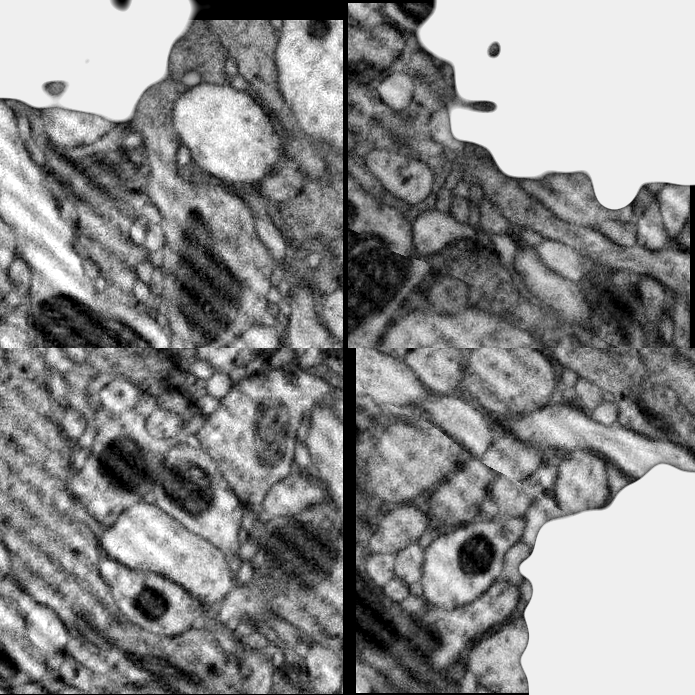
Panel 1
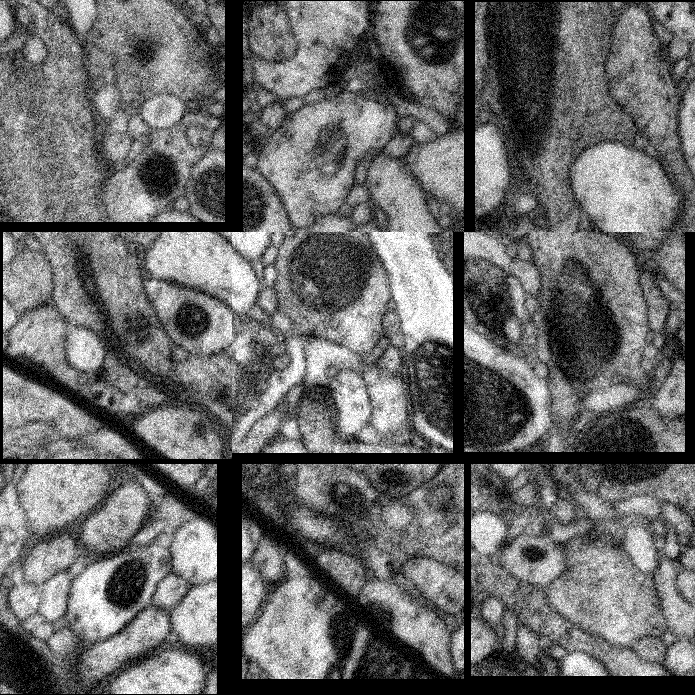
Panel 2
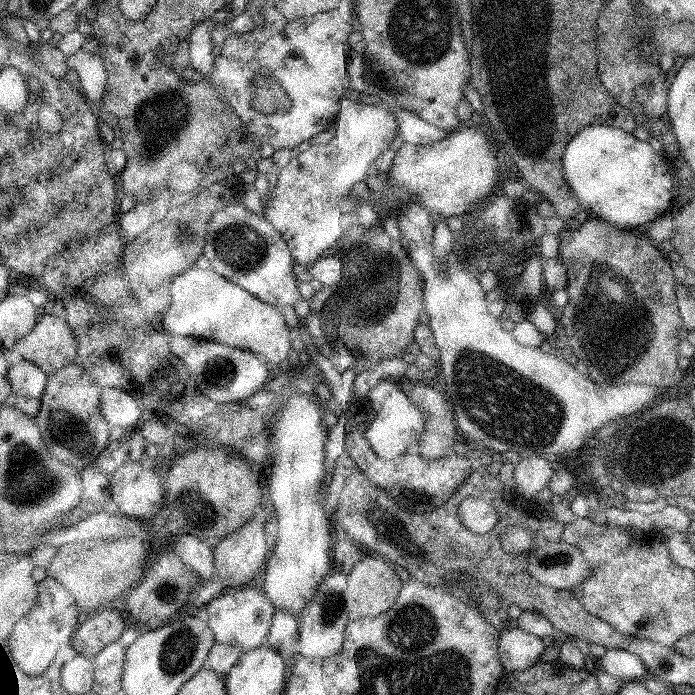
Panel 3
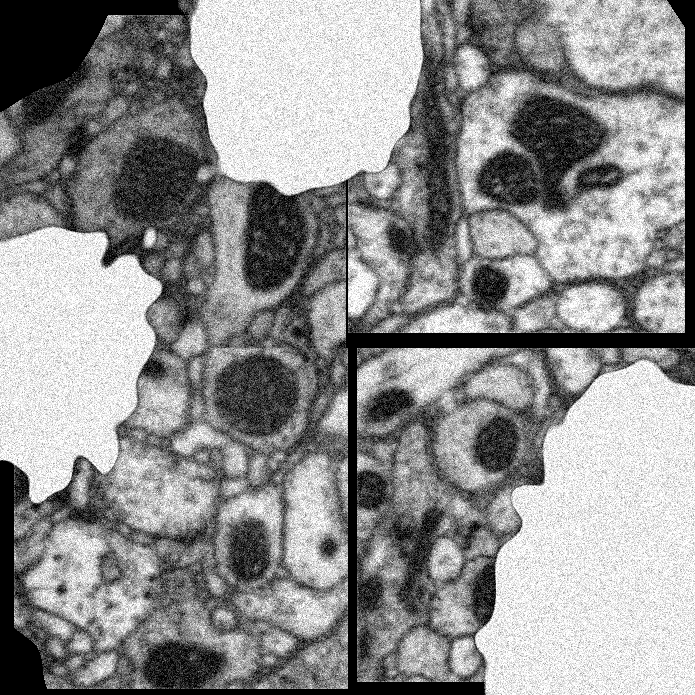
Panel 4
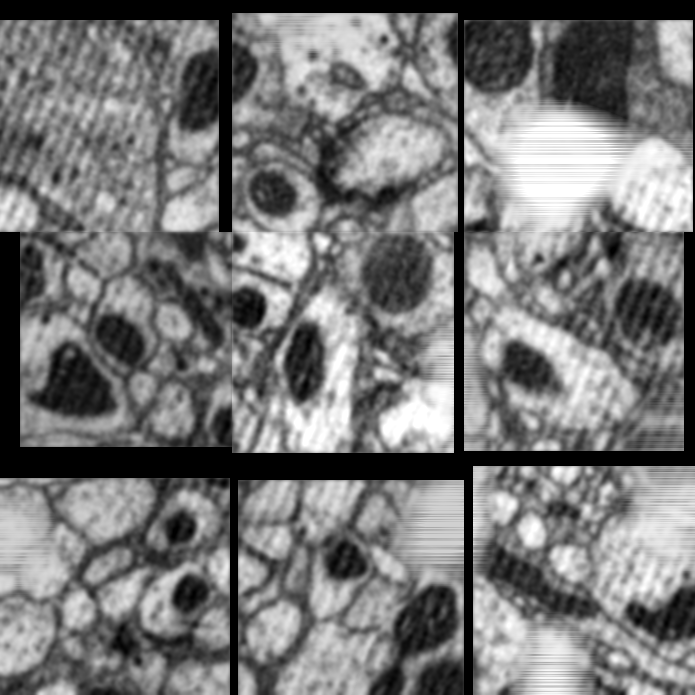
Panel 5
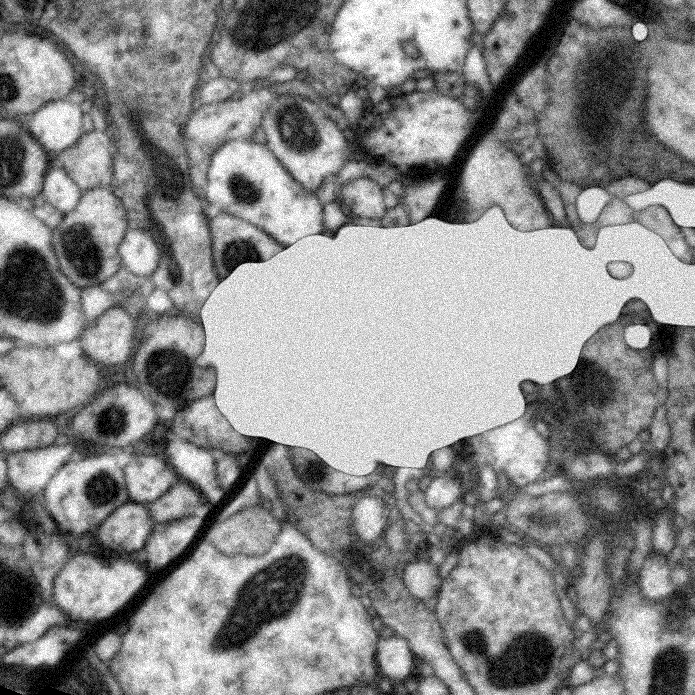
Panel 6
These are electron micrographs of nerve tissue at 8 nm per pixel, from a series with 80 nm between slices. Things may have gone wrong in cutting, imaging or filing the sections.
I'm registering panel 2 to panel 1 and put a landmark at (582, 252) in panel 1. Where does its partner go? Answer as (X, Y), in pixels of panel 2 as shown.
(613, 667)

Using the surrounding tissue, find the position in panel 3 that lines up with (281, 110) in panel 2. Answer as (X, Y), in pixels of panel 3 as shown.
(279, 156)

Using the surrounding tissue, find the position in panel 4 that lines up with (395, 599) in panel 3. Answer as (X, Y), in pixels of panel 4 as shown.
(490, 206)

